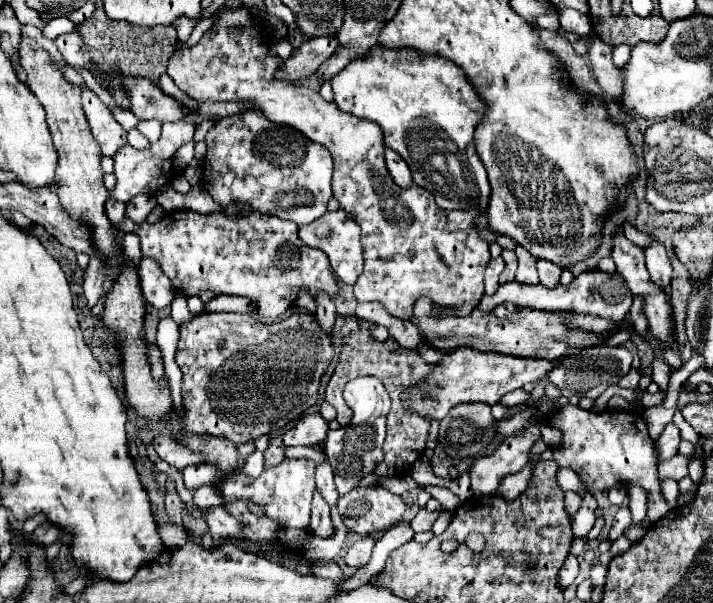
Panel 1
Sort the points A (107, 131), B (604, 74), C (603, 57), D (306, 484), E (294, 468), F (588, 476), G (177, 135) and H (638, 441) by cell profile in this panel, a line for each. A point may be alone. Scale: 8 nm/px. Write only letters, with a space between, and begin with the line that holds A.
A
B C
D E
F H
G

